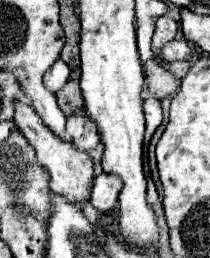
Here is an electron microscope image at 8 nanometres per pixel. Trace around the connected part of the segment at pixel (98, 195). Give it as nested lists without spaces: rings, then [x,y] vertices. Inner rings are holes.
[[[107,172],[99,174],[95,178],[91,204],[99,212],[111,212],[117,206],[117,198],[119,198],[119,180],[115,180],[115,176],[107,176]]]

